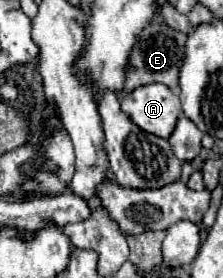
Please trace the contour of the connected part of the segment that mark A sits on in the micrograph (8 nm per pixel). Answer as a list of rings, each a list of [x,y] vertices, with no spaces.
[[[147,84],[119,96],[121,110],[145,132],[169,138],[181,116],[179,96],[165,84]]]

